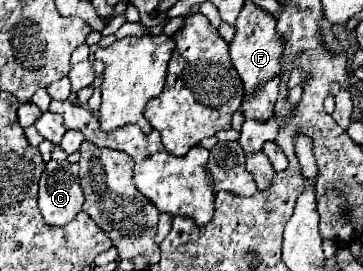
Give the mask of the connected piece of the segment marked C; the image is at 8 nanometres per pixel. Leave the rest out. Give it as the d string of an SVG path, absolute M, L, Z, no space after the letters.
M51 160L39 182L39 210L47 224L65 226L69 224L85 202L79 184L79 166L67 160Z

